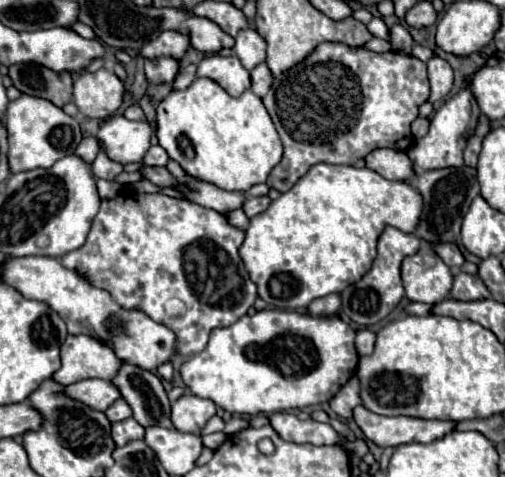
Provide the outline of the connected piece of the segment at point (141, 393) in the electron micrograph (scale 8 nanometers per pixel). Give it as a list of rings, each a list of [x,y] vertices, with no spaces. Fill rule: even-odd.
[[[124,362],[112,382],[118,386],[122,398],[132,408],[134,420],[138,424],[142,424],[144,428],[172,428],[170,402],[162,386],[162,378],[156,372]]]

